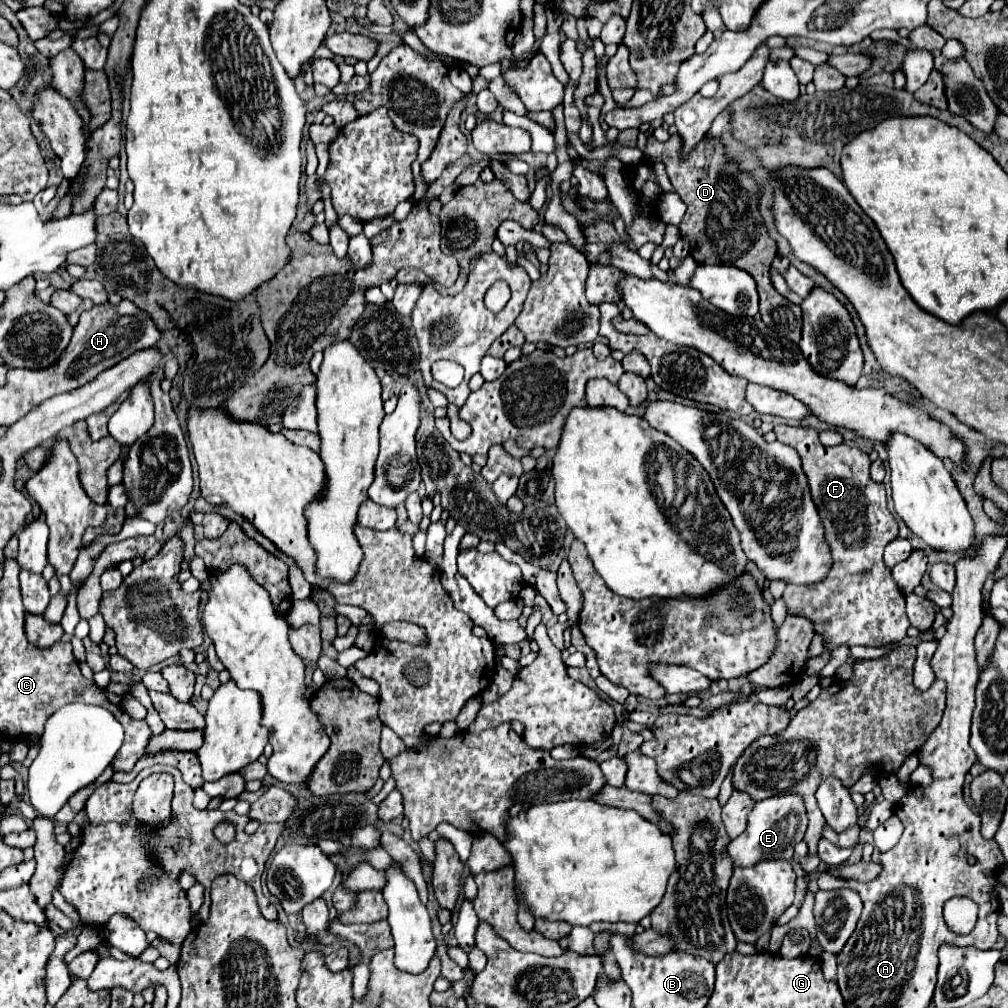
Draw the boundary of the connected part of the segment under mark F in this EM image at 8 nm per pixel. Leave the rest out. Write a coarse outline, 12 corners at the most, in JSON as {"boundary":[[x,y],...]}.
{"boundary":[[777,425],[801,455],[833,567],[785,587],[829,655],[901,643],[897,537],[869,455]]}

